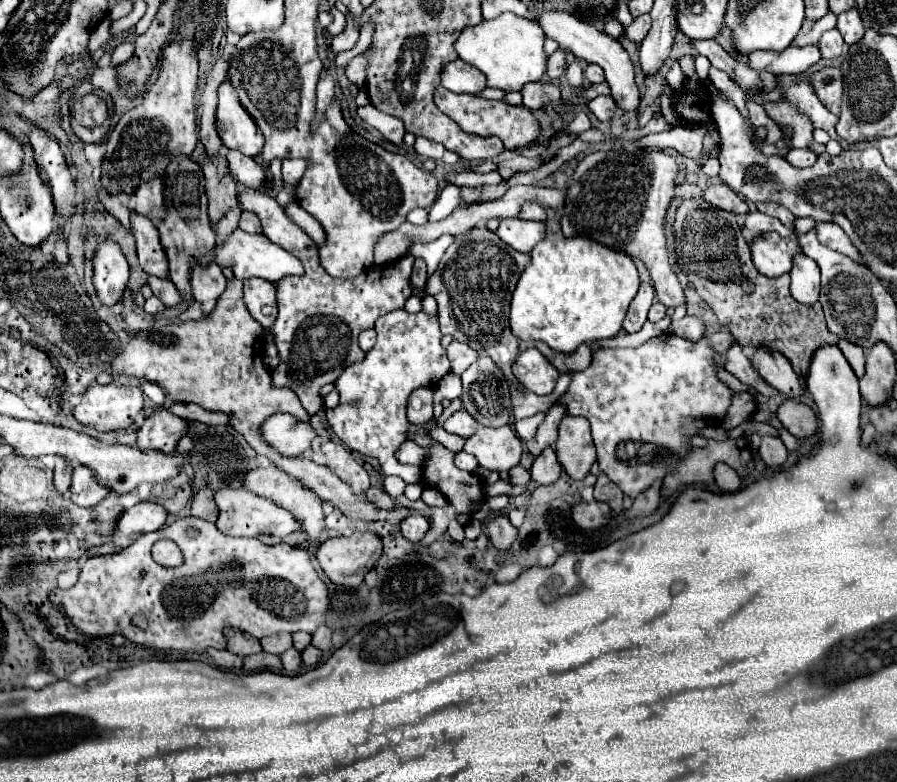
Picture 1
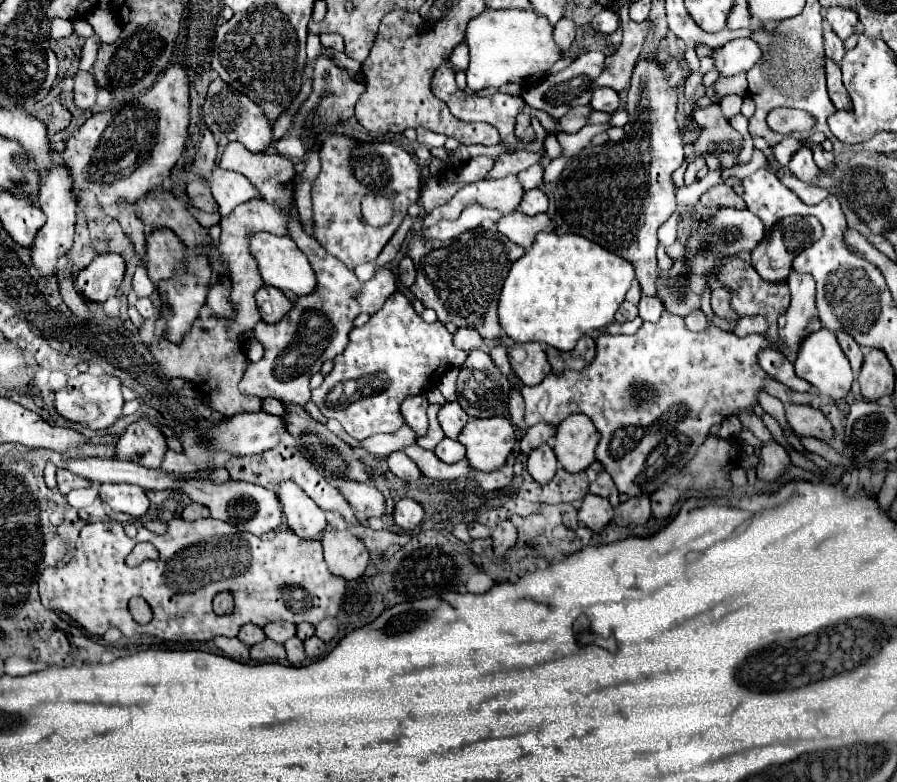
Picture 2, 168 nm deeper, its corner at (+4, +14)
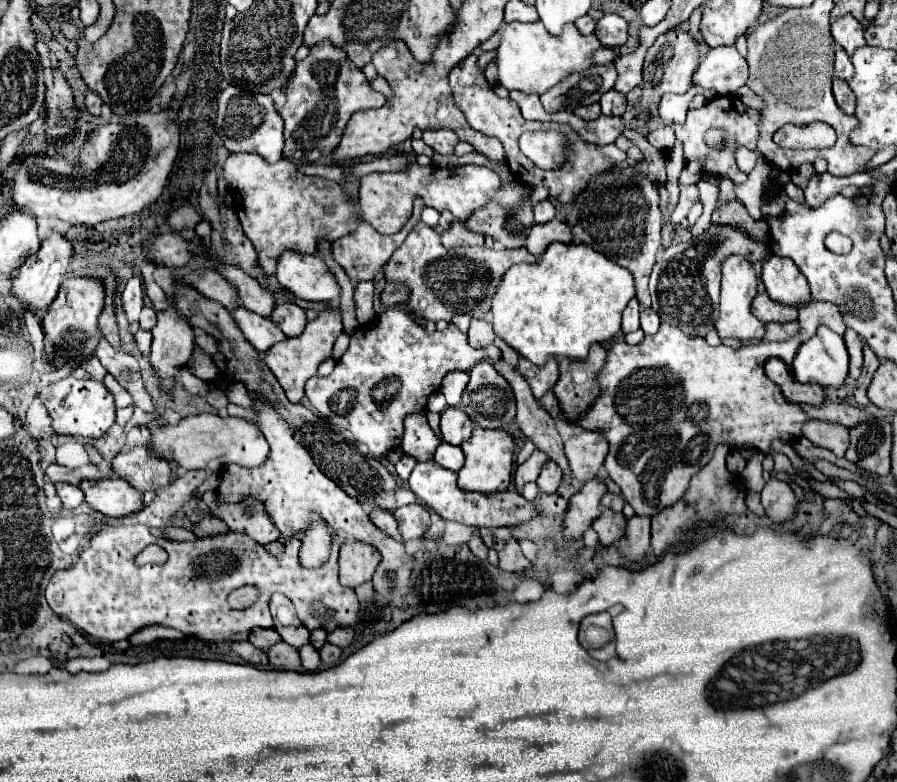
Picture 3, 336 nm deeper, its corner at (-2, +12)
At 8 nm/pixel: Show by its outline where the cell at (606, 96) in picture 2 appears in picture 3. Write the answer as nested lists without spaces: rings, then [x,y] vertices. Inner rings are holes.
[[[615,89],[607,91],[603,97],[601,97],[601,109],[603,109],[603,115],[615,115],[615,117],[621,117],[627,109],[627,97]]]

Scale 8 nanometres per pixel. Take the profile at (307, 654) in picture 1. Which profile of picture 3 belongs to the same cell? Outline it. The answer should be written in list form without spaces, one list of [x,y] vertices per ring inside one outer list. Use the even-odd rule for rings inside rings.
[[[325,643],[325,645],[319,649],[319,655],[321,655],[321,663],[323,663],[325,667],[333,667],[333,665],[337,665],[337,661],[339,661],[339,657],[341,657],[341,649],[335,647],[335,645],[331,645],[331,643]]]

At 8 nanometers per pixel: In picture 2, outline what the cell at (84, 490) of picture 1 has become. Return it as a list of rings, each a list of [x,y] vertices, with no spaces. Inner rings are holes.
[[[59,469],[57,471],[57,487],[63,495],[67,495],[71,489],[79,489],[79,487],[89,487],[91,481],[87,479],[81,479],[81,477],[75,477],[73,473],[65,471],[65,469]]]

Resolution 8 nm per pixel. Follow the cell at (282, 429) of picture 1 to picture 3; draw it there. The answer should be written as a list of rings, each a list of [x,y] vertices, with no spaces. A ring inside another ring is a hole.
[[[209,413],[197,417],[185,417],[177,425],[163,425],[155,429],[149,447],[155,457],[165,457],[167,451],[173,451],[173,459],[181,467],[207,469],[207,471],[219,471],[227,463],[257,467],[269,455],[269,445],[259,425],[241,417],[219,417]]]

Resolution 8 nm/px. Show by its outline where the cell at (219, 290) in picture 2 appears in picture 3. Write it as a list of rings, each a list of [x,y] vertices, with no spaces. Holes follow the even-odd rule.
[[[237,305],[233,309],[233,319],[237,323],[237,327],[243,331],[245,339],[259,351],[259,353],[265,353],[271,345],[279,343],[285,339],[283,331],[279,331],[279,327],[263,317],[263,315],[257,315],[249,309],[245,309],[243,305]]]

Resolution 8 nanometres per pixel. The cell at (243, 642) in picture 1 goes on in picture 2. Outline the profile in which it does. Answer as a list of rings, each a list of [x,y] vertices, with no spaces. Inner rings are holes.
[[[247,623],[247,625],[241,627],[241,631],[239,631],[237,637],[239,637],[247,647],[251,647],[251,645],[263,641],[263,639],[265,639],[265,633],[263,633],[261,627],[257,627],[257,625],[253,625],[253,623]]]

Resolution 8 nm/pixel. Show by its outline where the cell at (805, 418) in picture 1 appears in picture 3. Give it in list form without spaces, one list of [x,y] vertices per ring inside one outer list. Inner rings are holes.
[[[819,419],[805,421],[803,437],[807,437],[813,445],[833,451],[837,457],[843,457],[849,445],[849,429],[833,421],[819,421]]]

